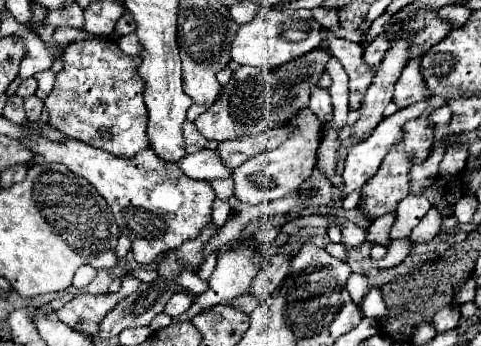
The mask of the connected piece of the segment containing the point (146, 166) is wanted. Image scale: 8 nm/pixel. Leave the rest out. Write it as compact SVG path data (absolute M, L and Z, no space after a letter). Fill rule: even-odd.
M30 125L20 127L26 133L22 145L40 155L46 163L66 165L72 173L88 179L96 191L100 191L110 205L120 231L130 237L132 255L140 265L152 263L168 249L180 247L186 239L194 239L194 235L198 235L198 231L212 219L212 201L216 199L216 193L210 183L186 177L176 163L166 167L166 163L162 163L150 149L140 151L132 159L120 159L72 137L52 141Z

